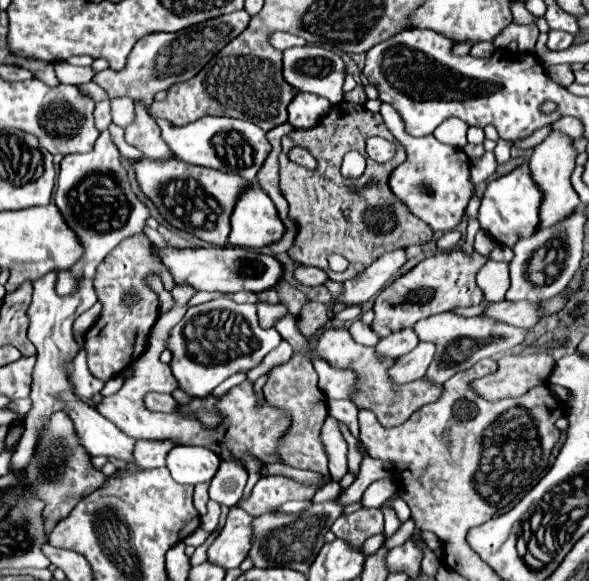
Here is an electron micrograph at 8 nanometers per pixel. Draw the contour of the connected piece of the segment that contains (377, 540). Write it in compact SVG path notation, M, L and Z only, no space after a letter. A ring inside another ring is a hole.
M375 534L375 536L371 536L369 540L365 540L365 544L363 544L363 546L365 546L365 554L371 556L373 552L377 552L377 550L383 546L385 538L387 538L385 534Z

